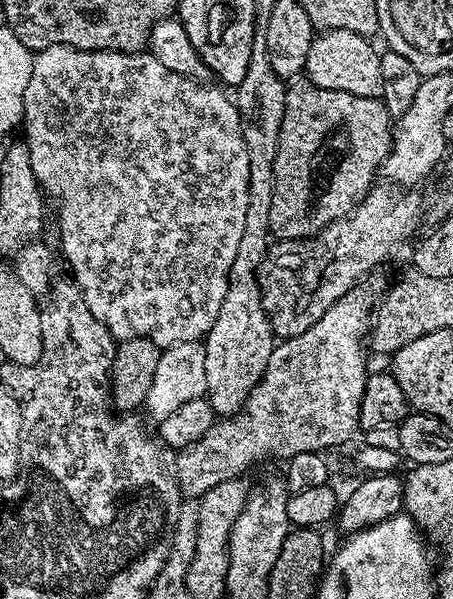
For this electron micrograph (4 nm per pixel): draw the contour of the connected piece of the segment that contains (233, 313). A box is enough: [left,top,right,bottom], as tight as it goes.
[201,28,287,416]

